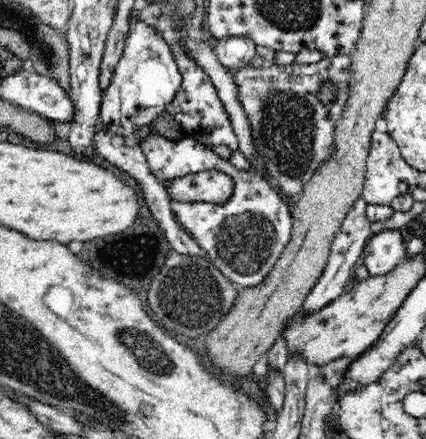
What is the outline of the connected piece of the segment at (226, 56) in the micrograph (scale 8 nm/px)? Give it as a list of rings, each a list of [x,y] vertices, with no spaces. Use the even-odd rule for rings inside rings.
[[[234,36],[218,39],[214,51],[221,64],[233,70],[251,62],[251,58],[255,56],[255,46],[256,44],[249,37]]]

